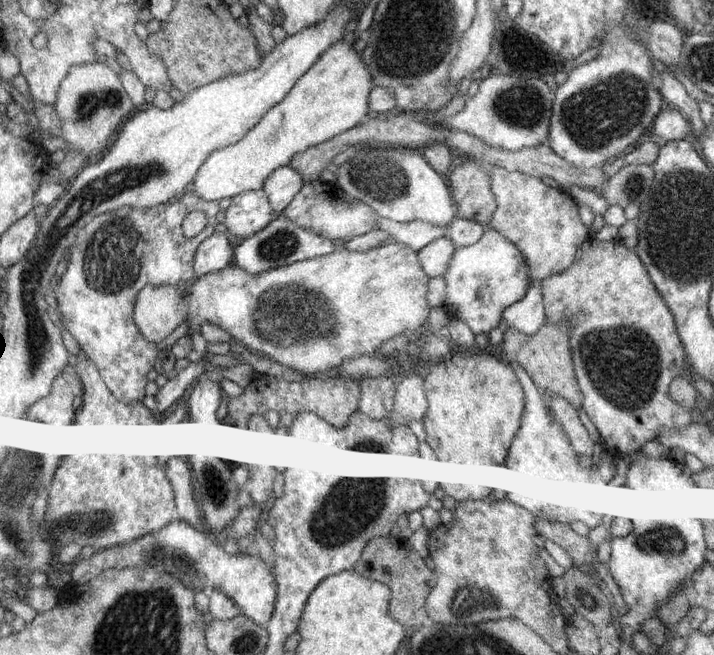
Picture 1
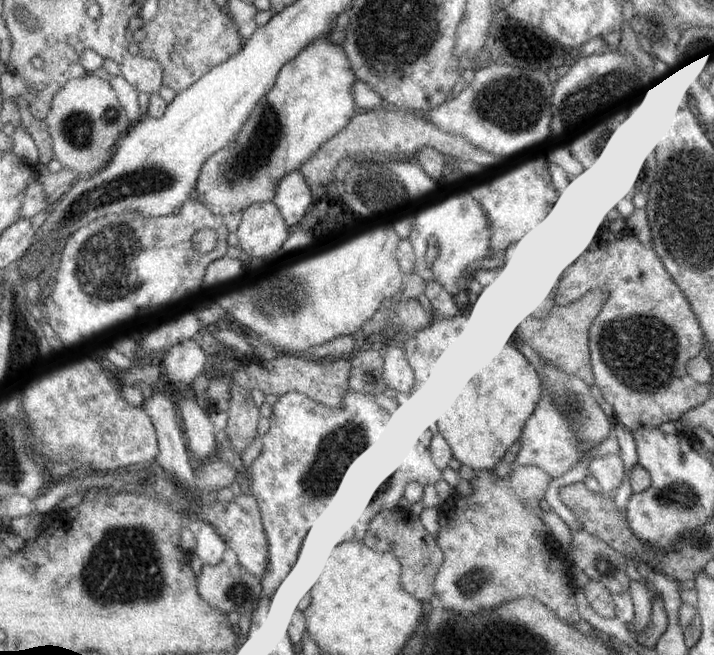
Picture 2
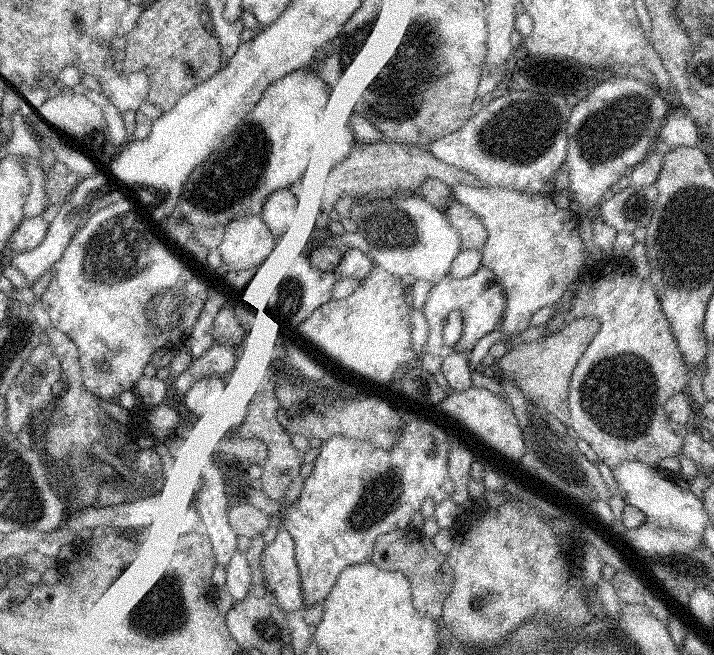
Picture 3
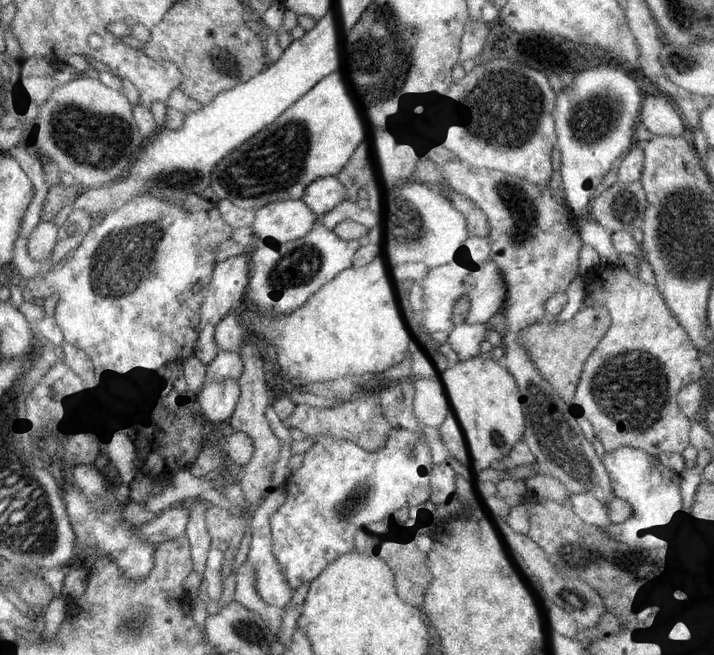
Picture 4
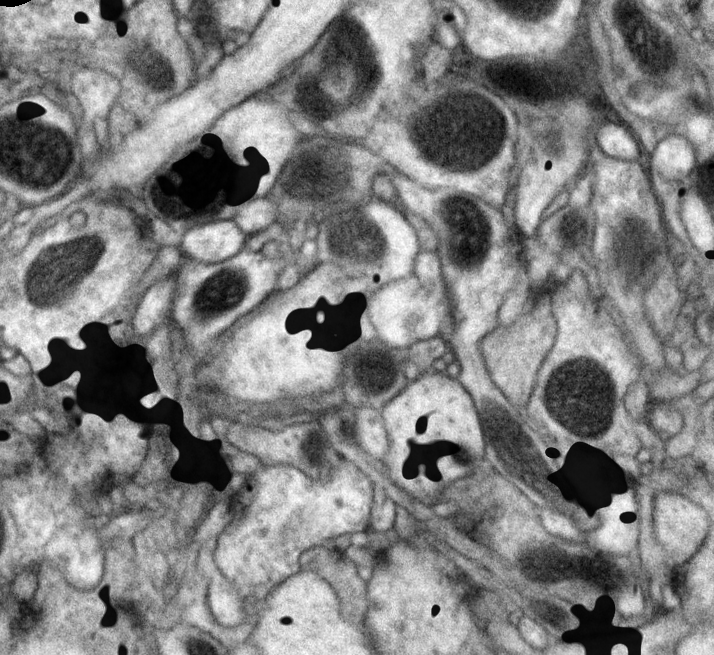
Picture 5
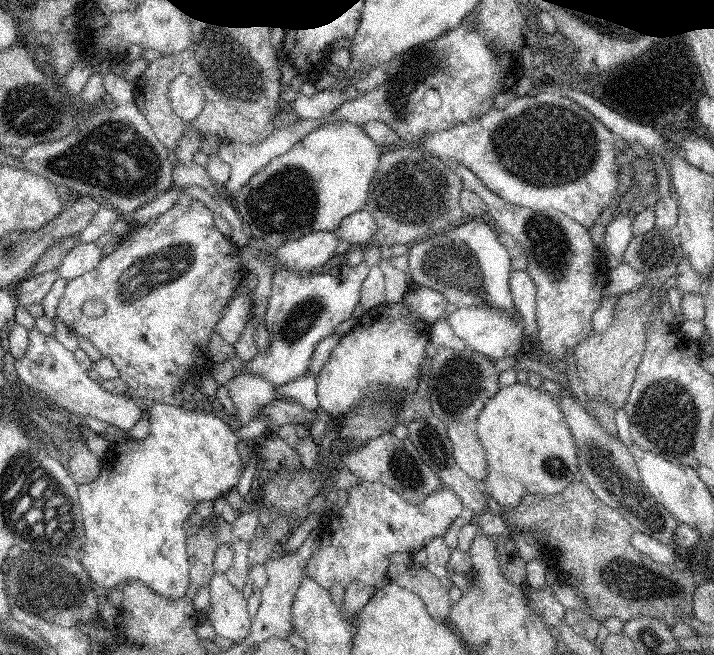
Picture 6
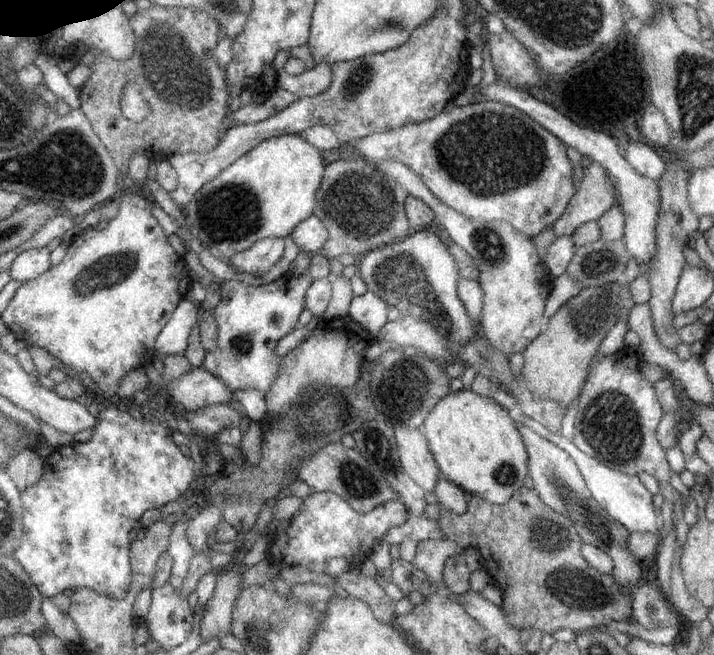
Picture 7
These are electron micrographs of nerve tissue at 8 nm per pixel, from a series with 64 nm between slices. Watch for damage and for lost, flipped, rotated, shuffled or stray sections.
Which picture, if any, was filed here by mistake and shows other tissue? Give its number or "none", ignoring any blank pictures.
none

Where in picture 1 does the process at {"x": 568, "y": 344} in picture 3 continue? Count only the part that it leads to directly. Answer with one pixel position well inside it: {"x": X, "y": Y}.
{"x": 547, "y": 358}

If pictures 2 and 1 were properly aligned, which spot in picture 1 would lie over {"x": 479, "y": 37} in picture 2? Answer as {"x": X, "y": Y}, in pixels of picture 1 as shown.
{"x": 484, "y": 47}

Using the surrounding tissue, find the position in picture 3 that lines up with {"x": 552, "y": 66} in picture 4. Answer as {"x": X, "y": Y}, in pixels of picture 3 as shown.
{"x": 572, "y": 88}

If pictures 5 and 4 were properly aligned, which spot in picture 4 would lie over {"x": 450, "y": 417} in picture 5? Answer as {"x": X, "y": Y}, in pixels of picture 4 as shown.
{"x": 491, "y": 398}

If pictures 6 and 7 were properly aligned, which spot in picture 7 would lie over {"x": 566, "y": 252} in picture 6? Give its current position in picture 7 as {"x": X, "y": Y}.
{"x": 514, "y": 260}

